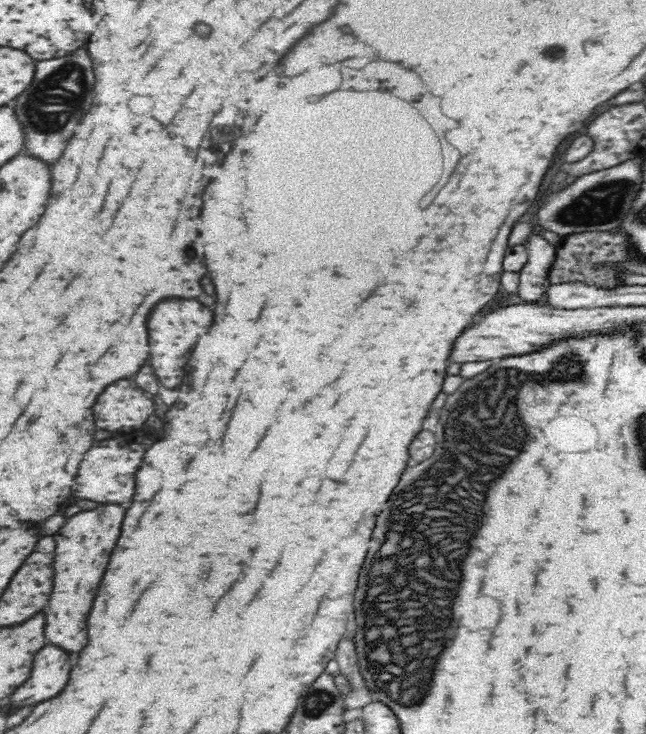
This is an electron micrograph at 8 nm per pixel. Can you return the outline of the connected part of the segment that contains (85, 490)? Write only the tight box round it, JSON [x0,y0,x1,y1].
[70,439,144,504]

